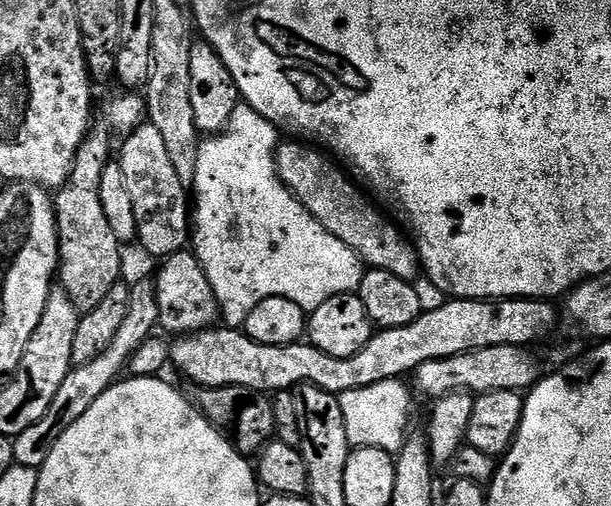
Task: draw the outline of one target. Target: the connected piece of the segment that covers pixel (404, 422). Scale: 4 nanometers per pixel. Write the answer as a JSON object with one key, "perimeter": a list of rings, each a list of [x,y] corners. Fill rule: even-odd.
{"perimeter":[[[393,378],[338,395],[340,412],[344,412],[344,432],[348,432],[351,447],[380,448],[396,456],[408,437],[406,429],[410,426],[410,394],[411,387],[405,381]]]}

